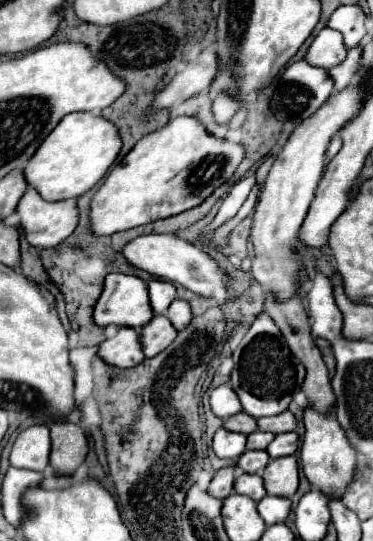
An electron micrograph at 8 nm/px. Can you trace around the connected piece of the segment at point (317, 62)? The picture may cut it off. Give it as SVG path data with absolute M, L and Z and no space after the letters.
M324 27L320 35L312 41L306 61L314 67L332 69L334 65L340 65L346 59L346 45L342 41L342 35L330 27Z

